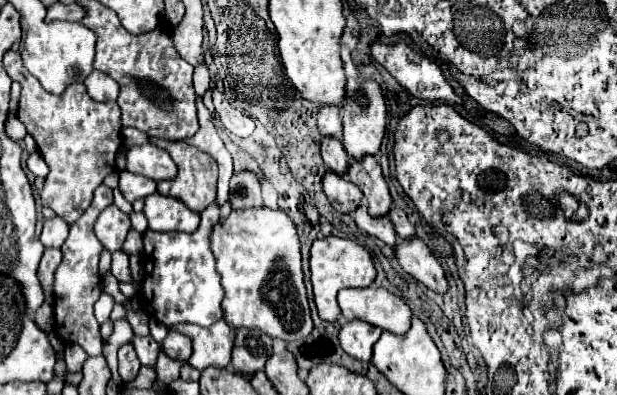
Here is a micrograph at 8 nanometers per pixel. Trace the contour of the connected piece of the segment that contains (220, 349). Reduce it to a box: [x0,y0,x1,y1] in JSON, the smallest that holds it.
[172,321,234,369]

